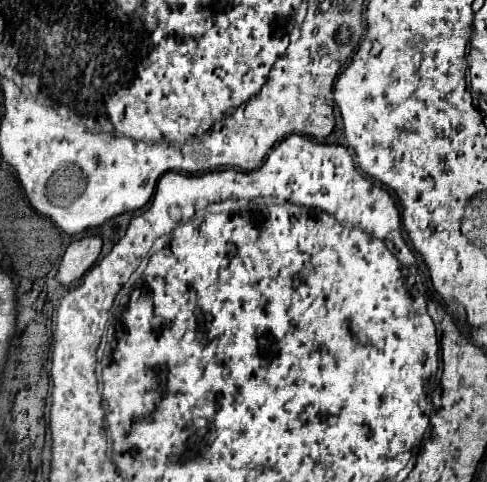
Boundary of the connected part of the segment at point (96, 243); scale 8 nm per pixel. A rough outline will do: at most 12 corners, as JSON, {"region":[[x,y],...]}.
{"region":[[99,236],[71,242],[57,282],[71,286],[95,264]]}

